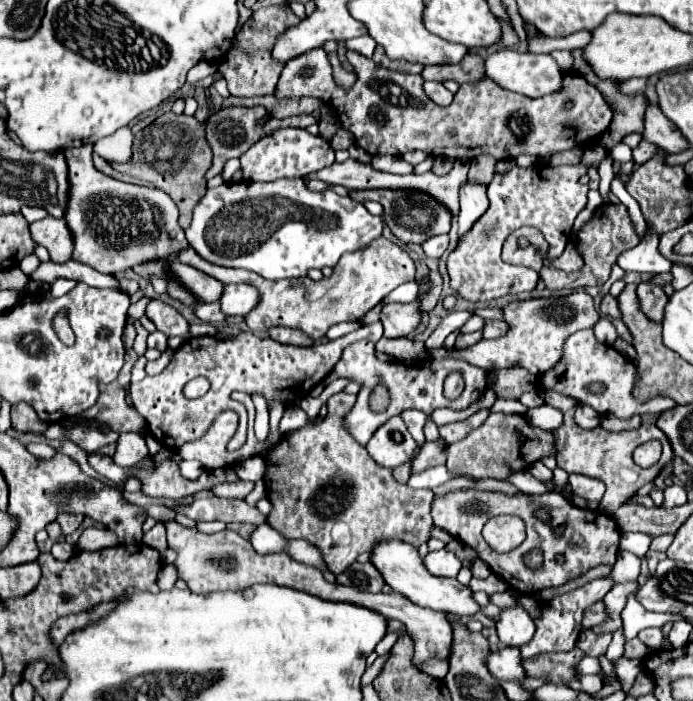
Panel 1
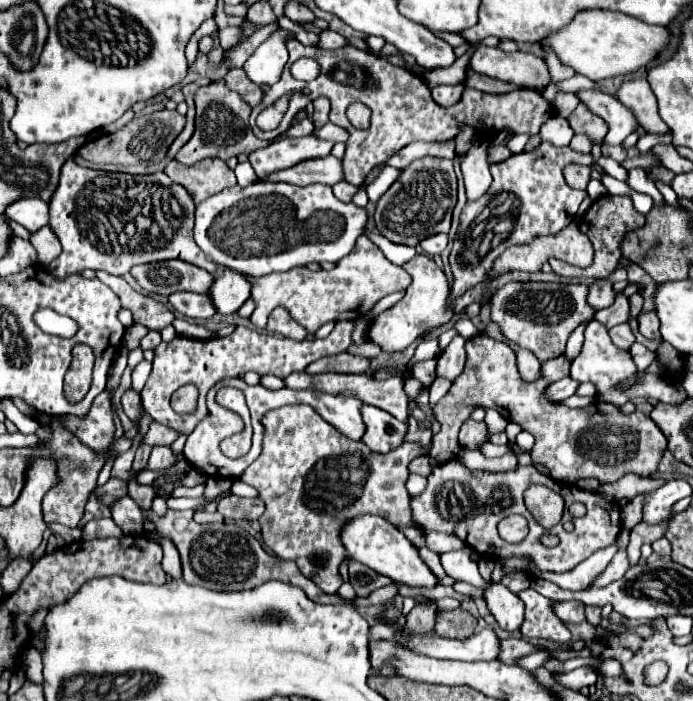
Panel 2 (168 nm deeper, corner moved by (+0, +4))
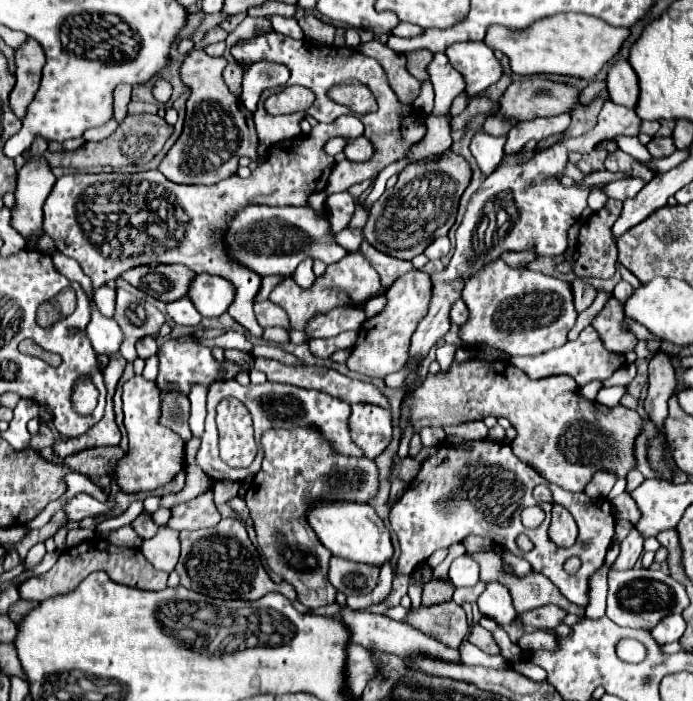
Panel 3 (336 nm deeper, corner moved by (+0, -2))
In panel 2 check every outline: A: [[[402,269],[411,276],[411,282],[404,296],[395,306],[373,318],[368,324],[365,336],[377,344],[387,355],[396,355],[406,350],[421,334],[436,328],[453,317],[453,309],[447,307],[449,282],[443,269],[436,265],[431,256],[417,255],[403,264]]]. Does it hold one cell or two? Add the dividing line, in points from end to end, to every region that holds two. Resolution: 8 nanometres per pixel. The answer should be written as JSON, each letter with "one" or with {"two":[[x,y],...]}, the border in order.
{"A":"one"}

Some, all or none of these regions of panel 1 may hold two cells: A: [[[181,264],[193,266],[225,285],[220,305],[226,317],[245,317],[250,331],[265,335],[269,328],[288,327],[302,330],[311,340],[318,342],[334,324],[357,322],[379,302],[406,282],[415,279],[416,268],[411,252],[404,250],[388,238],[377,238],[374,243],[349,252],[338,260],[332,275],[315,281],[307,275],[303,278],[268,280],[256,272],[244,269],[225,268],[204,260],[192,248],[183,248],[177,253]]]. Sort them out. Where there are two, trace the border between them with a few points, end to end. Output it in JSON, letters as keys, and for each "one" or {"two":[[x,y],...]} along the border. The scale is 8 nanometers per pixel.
{"A":{"two":[[225,285],[240,282],[250,283],[257,290],[258,302],[245,317]]}}

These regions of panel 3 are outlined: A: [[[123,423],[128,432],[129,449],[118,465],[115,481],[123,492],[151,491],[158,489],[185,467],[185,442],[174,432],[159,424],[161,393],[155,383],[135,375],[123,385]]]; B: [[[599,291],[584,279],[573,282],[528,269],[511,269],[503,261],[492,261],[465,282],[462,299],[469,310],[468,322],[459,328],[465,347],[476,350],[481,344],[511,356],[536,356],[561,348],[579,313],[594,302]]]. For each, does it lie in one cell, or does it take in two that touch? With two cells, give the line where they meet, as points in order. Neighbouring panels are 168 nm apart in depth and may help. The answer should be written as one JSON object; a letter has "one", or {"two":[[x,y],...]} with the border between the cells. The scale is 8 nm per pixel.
{"A":"one","B":{"two":[[571,282],[573,305],[579,312]]}}

